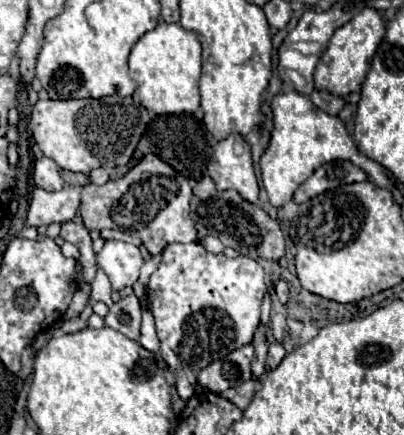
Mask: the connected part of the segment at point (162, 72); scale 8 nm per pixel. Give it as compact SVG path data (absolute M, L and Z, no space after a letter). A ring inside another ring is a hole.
M161 22L133 46L129 56L129 74L137 82L139 102L143 108L165 114L195 114L199 110L199 76L201 44L197 36L179 24Z

